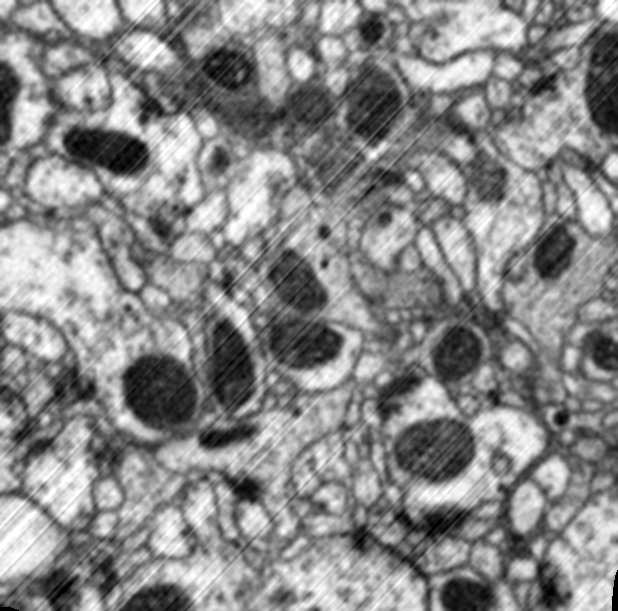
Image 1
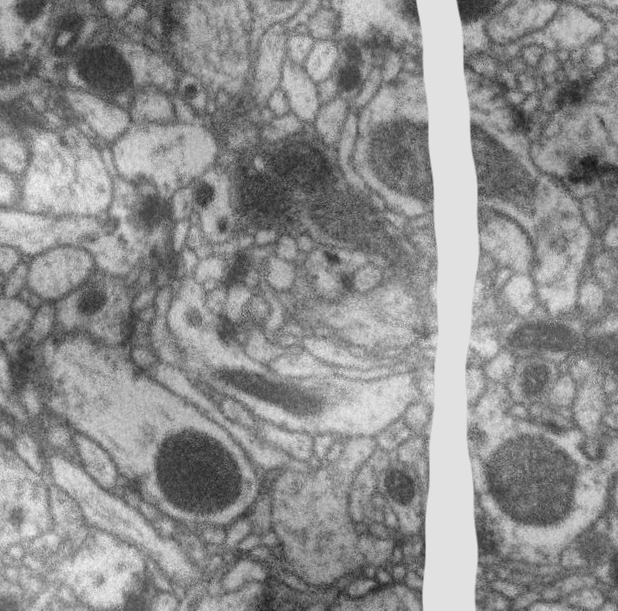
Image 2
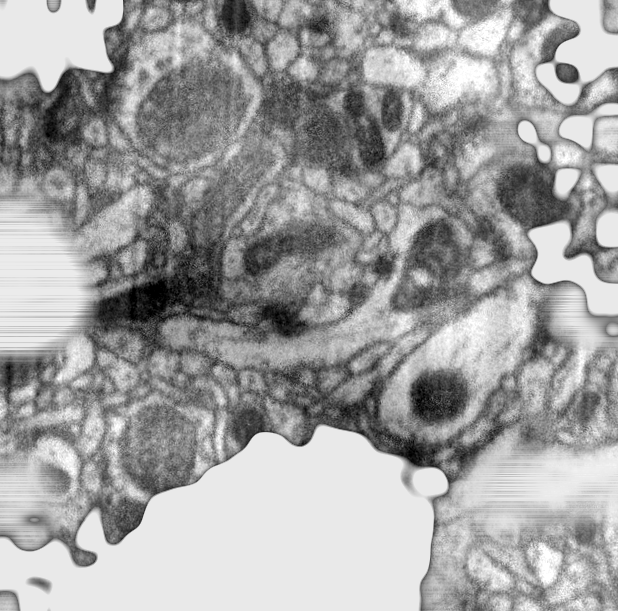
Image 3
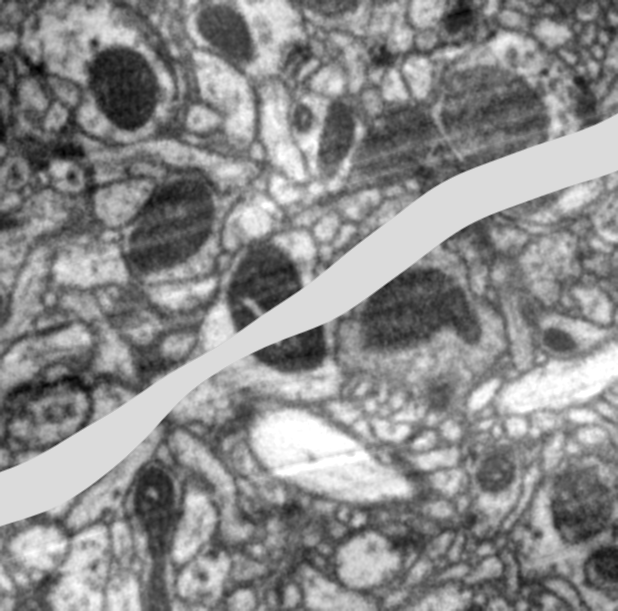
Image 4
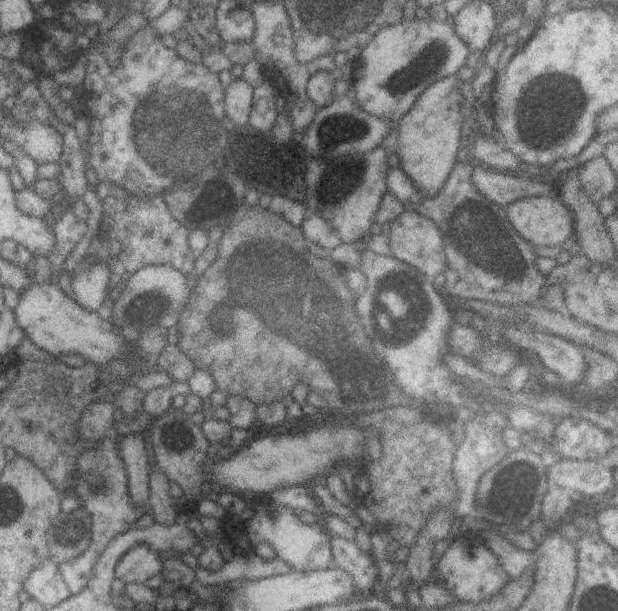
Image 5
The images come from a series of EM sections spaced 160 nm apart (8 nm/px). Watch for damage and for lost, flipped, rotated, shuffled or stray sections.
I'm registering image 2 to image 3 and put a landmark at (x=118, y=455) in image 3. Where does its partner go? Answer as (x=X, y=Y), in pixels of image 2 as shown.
(x=578, y=482)

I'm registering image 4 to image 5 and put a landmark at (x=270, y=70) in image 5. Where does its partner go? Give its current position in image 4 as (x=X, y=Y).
(x=395, y=52)

